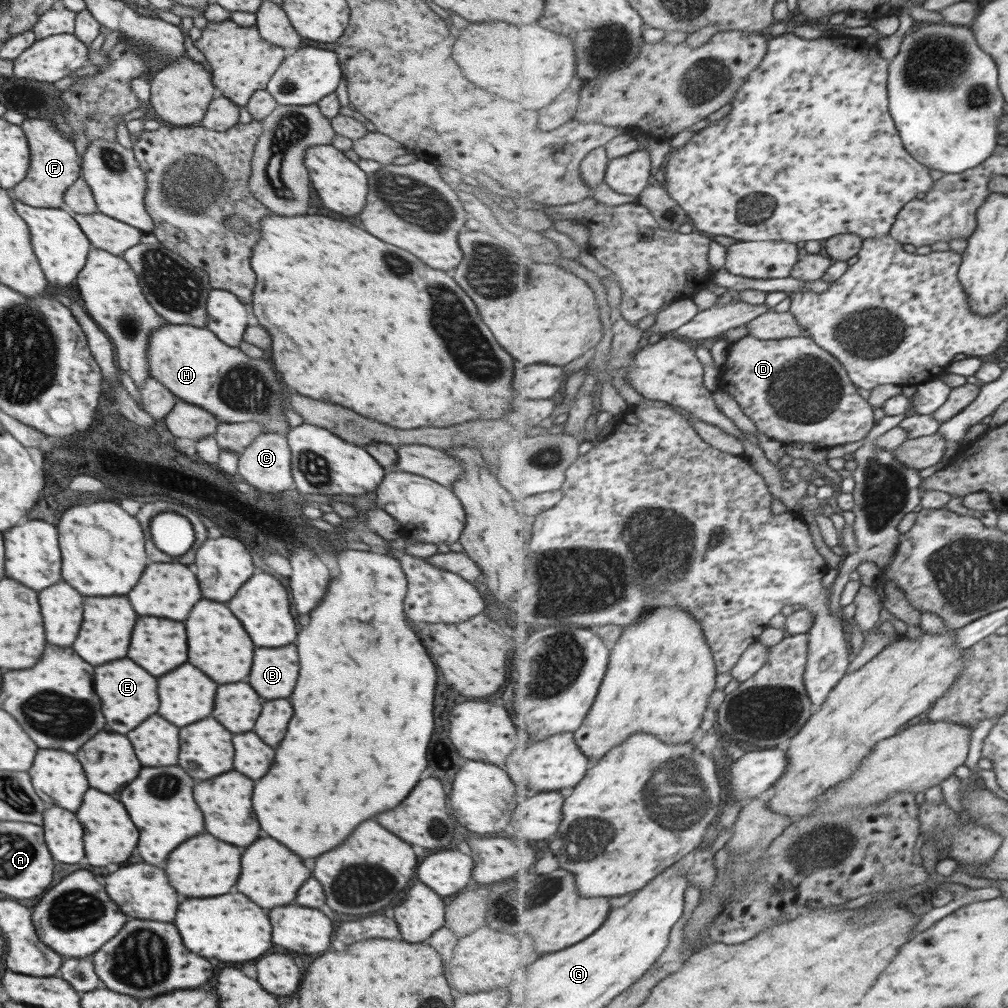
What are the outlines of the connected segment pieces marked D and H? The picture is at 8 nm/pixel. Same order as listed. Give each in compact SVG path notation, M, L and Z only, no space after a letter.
M747 335L730 345L721 377L720 390L732 395L757 430L783 444L813 442L821 448L845 445L863 440L876 425L874 407L857 392L848 370L810 336L765 340Z
M163 323L152 330L146 348L148 375L160 382L171 394L181 401L200 406L210 412L221 423L240 423L257 421L264 426L265 433L285 434L290 428L288 417L281 410L287 408L283 386L277 380L271 365L265 360L251 359L239 349L223 344L205 327Z

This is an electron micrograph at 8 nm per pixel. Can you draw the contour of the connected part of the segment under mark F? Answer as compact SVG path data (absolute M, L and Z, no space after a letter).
M29 118L20 127L28 144L29 164L25 176L11 188L11 197L33 208L64 208L63 193L80 174L80 161L72 139L59 132L52 121Z

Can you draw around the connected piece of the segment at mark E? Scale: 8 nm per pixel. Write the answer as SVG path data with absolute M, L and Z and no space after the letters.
M127 658L97 666L93 676L93 692L101 698L105 730L125 734L133 730L139 722L143 722L147 716L155 714L159 704L155 688L157 688L157 678L153 678L151 674L147 674L143 668L139 668Z

